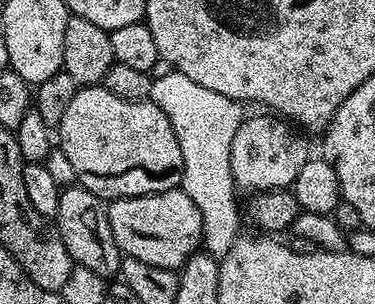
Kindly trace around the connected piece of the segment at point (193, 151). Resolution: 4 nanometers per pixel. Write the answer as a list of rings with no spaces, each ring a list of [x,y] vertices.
[[[167,69],[164,75],[155,75],[151,81],[150,98],[159,104],[169,117],[181,145],[181,180],[184,190],[190,193],[195,204],[203,214],[202,242],[207,242],[206,250],[222,253],[235,242],[240,234],[239,199],[233,169],[231,168],[231,150],[233,133],[237,133],[245,118],[244,104],[230,99],[222,91],[201,85],[178,69]]]

